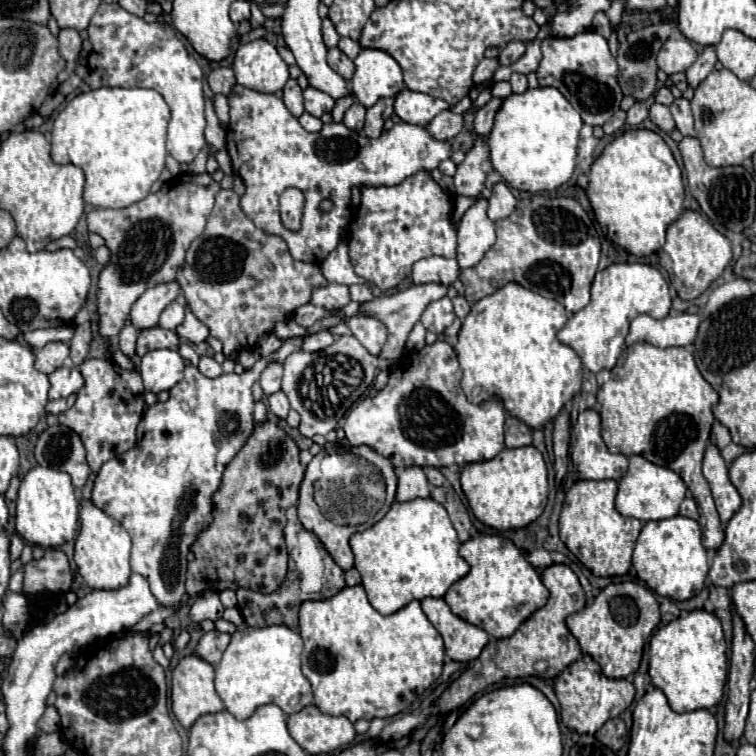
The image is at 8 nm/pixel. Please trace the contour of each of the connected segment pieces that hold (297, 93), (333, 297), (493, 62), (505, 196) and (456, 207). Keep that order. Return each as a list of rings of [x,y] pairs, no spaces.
[[[289,79],[289,81],[285,83],[285,87],[283,87],[283,101],[285,101],[287,109],[289,109],[295,117],[299,117],[299,115],[305,111],[305,109],[303,109],[301,87],[297,85],[295,79]]]
[[[329,283],[327,287],[313,291],[311,303],[317,307],[325,307],[325,309],[345,307],[349,303],[349,287],[339,285],[339,283]]]
[[[495,57],[495,59],[483,59],[483,61],[477,65],[477,69],[475,69],[473,81],[475,81],[477,85],[489,81],[489,79],[493,77],[493,73],[495,73],[497,67],[499,67],[499,59],[497,59],[497,57]]]
[[[497,183],[493,187],[493,195],[489,197],[489,211],[487,211],[487,215],[489,215],[491,221],[505,219],[505,217],[509,217],[513,213],[515,205],[517,205],[517,199],[513,197],[511,189],[505,183]]]
[[[457,196],[453,200],[453,211],[452,211],[452,219],[453,221],[459,221],[464,213],[473,205],[475,202],[474,198]]]

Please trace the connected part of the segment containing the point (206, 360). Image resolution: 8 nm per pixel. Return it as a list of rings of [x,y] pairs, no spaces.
[[[203,355],[203,357],[199,359],[199,371],[201,371],[205,377],[217,377],[217,375],[221,375],[221,365],[219,365],[213,357]]]

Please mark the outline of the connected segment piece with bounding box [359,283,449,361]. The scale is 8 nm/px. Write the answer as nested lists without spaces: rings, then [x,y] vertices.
[[[423,283],[423,285],[411,285],[409,289],[403,289],[403,291],[397,291],[397,293],[391,293],[391,295],[381,295],[373,301],[367,301],[359,313],[365,313],[365,315],[377,315],[377,319],[381,319],[385,325],[387,325],[388,336],[382,352],[379,354],[380,358],[397,361],[403,354],[403,347],[405,347],[405,341],[407,341],[407,335],[409,331],[413,329],[413,325],[419,321],[421,313],[425,311],[425,307],[431,303],[431,301],[437,301],[441,297],[447,295],[447,285],[443,283]]]

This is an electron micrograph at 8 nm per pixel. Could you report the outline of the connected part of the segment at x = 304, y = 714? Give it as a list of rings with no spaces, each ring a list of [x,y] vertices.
[[[315,705],[289,715],[287,727],[293,739],[311,755],[333,753],[355,739],[355,727],[347,717],[325,715]]]

